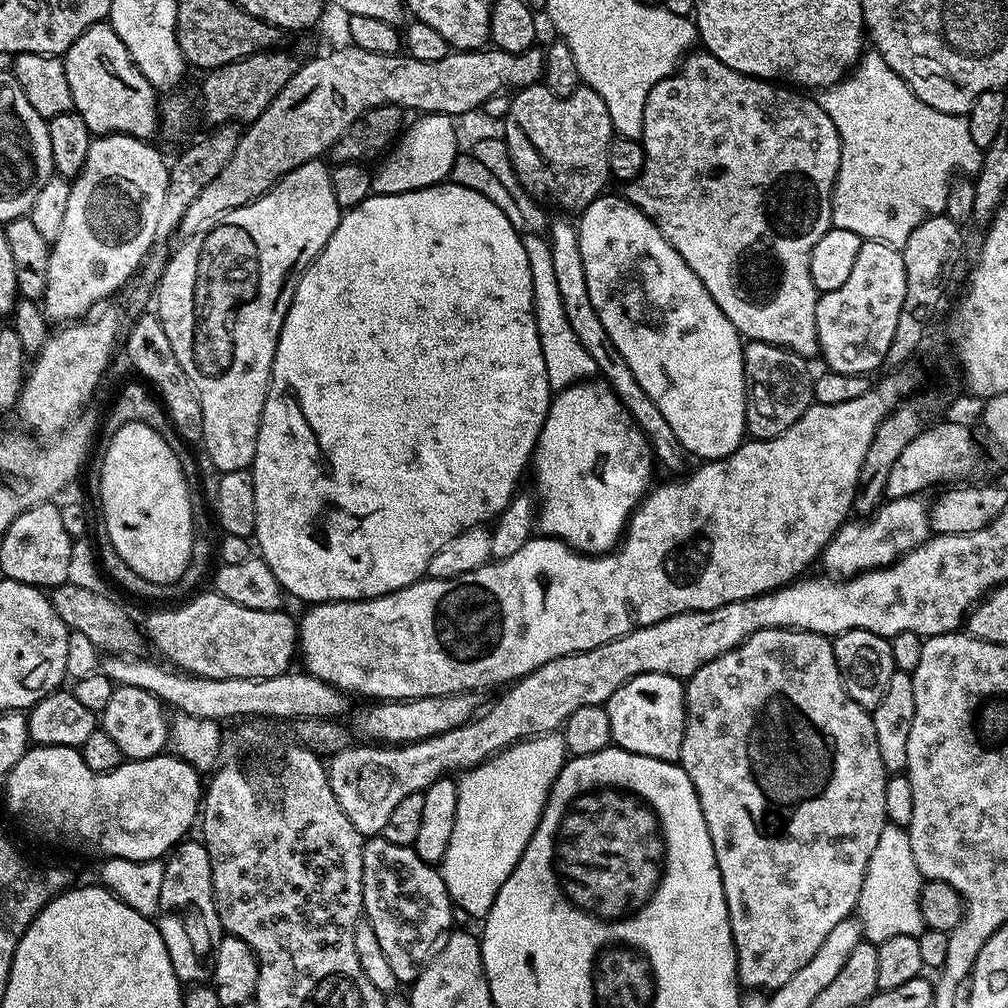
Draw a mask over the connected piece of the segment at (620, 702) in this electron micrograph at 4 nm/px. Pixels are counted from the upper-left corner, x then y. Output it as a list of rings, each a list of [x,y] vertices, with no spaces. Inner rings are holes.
[[[641,674],[630,678],[616,693],[608,699],[606,709],[610,720],[611,743],[618,748],[625,748],[627,752],[642,754],[659,760],[679,761],[682,750],[682,734],[686,722],[684,709],[685,685],[675,676],[666,674]]]

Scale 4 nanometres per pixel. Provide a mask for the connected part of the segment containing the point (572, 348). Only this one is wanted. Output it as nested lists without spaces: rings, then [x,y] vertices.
[[[536,232],[523,233],[526,262],[530,262],[530,278],[532,279],[532,313],[536,316],[536,329],[542,346],[542,358],[546,362],[548,387],[553,393],[561,392],[569,384],[583,381],[597,375],[596,363],[590,354],[586,354],[586,346],[578,342],[578,334],[566,319],[566,310],[562,307],[562,293],[558,291],[558,277],[554,274],[554,258],[550,258],[550,246],[543,235]]]

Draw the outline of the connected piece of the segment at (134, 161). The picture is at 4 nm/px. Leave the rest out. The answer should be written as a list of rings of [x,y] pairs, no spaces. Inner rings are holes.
[[[119,134],[96,136],[93,139],[90,151],[86,153],[86,166],[82,166],[72,181],[62,231],[51,244],[50,270],[46,277],[42,309],[53,325],[60,326],[87,317],[95,300],[104,300],[114,295],[139,273],[144,257],[154,242],[154,230],[158,226],[162,202],[166,202],[168,185],[169,161],[164,161],[163,154],[154,145],[147,140]]]

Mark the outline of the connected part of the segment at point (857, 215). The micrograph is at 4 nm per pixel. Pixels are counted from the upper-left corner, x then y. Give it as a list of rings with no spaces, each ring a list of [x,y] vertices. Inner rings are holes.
[[[875,50],[865,51],[854,71],[823,89],[818,99],[822,110],[830,114],[830,122],[838,126],[840,135],[840,169],[832,191],[832,227],[854,230],[864,241],[880,240],[903,246],[914,226],[929,214],[943,213],[946,194],[957,175],[956,168],[961,168],[964,174],[975,174],[984,161],[982,149],[974,146],[974,138],[970,138],[967,119],[926,106]]]

